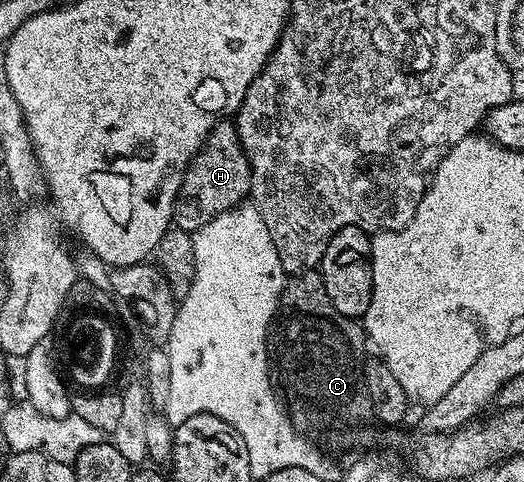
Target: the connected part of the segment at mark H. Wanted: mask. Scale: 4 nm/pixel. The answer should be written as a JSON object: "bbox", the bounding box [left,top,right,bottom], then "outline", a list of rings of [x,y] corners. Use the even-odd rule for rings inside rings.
{"bbox":[172,118,252,234],"outline":[[[229,118],[223,119],[211,130],[201,151],[193,157],[185,171],[173,207],[172,227],[190,234],[198,232],[203,226],[207,226],[207,222],[211,222],[211,218],[219,218],[219,214],[246,203],[252,191],[251,166],[239,142],[236,123]]]}

